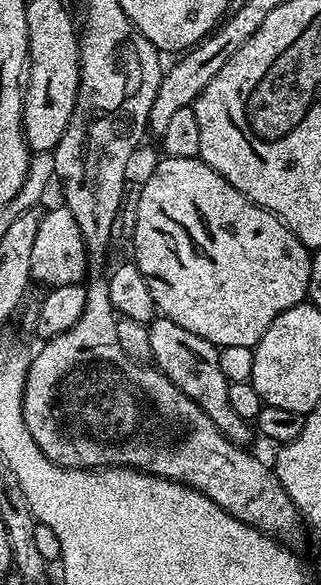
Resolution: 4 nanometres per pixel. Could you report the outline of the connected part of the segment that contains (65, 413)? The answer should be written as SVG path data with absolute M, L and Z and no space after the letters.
M108 279L88 281L85 293L87 306L79 314L79 322L63 334L46 339L29 362L29 373L25 379L23 394L23 416L31 438L43 450L51 462L62 468L136 468L152 476L162 476L165 480L174 480L177 484L186 484L202 492L215 506L231 514L239 522L258 528L266 536L281 542L289 542L303 529L301 511L293 505L287 490L279 482L276 471L269 468L257 456L249 453L248 447L231 442L171 382L156 366L132 360L123 354L117 337L118 317L111 306L111 290Z

